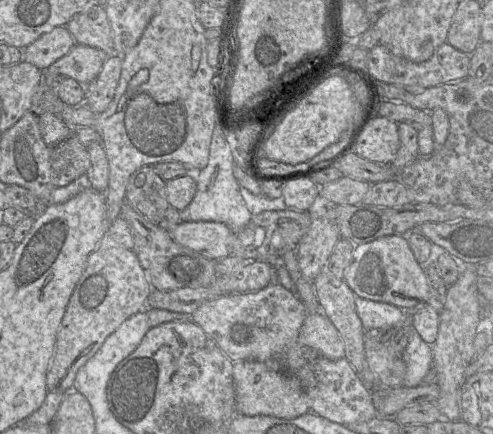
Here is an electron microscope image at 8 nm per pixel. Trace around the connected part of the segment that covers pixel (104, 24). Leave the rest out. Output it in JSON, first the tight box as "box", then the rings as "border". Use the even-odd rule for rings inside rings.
{"box":[65,5,114,56],"border":[[[89,5],[65,25],[76,44],[95,47],[108,56],[114,54],[112,30],[103,6]]]}

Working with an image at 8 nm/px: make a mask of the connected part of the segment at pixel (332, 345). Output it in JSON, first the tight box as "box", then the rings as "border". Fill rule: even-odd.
{"box":[298,313,345,360],"border":[[[308,313],[298,340],[326,358],[336,360],[345,357],[342,337],[323,313]]]}

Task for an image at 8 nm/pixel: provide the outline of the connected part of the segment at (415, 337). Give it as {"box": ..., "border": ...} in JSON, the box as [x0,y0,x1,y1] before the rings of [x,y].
{"box":[403,330,432,386],"border":[[[410,330],[403,361],[406,366],[403,386],[420,386],[432,367],[432,346],[427,344],[415,330]]]}

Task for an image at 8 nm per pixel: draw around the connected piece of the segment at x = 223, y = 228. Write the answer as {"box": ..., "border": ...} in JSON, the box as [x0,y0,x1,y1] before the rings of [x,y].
{"box":[171,221,233,260],"border":[[[180,221],[171,231],[178,244],[217,260],[233,253],[233,234],[226,224],[214,221]]]}

